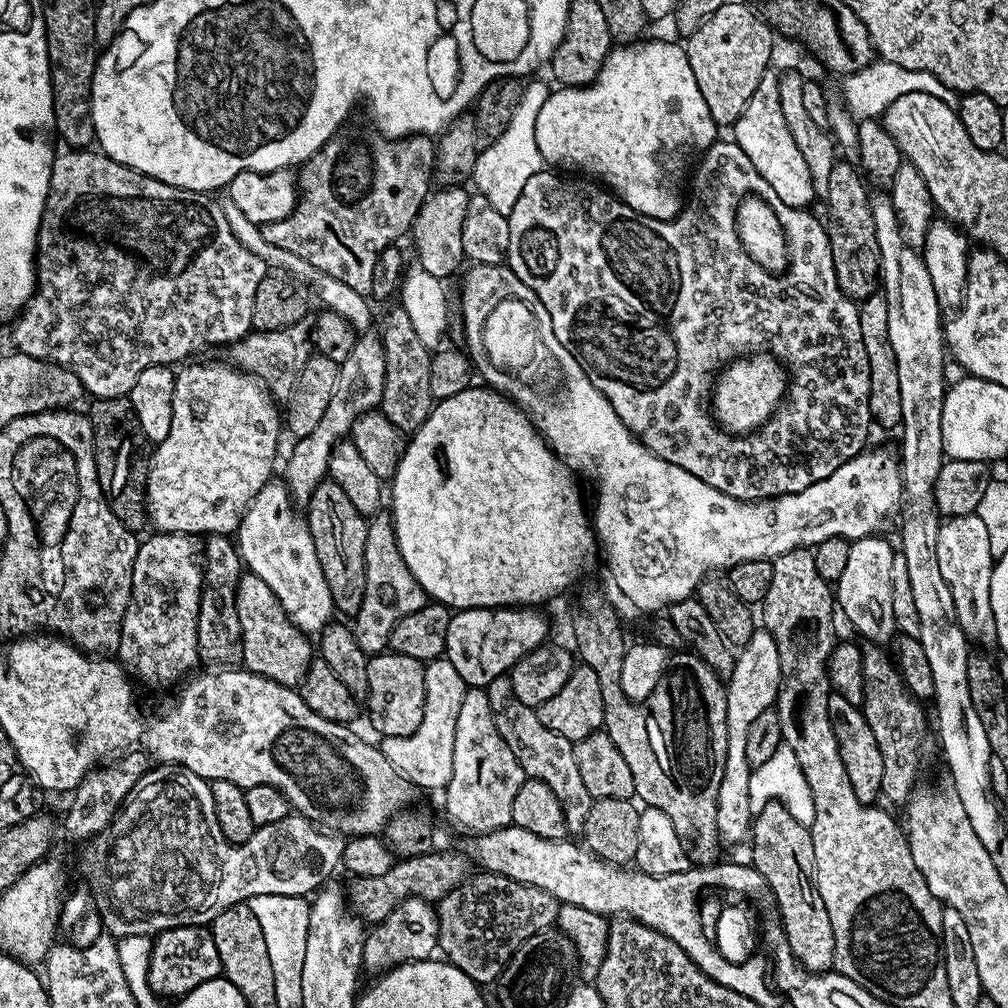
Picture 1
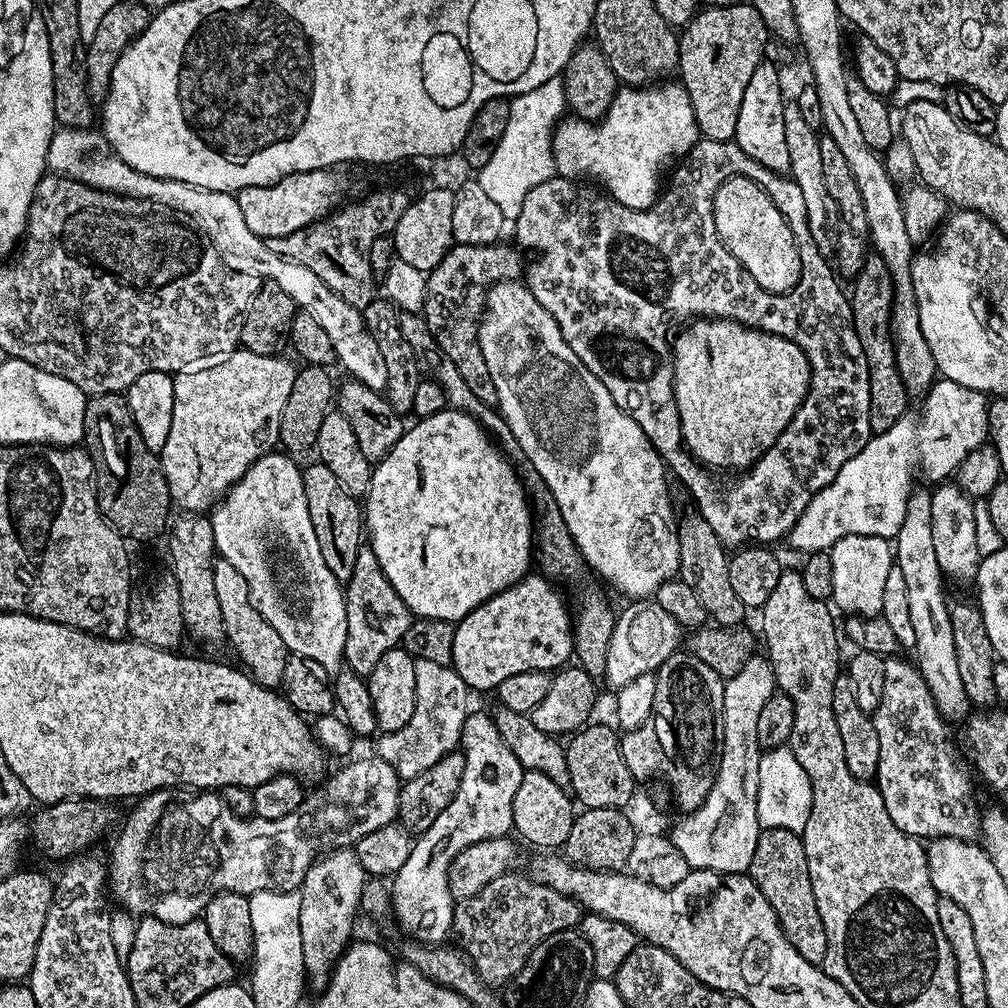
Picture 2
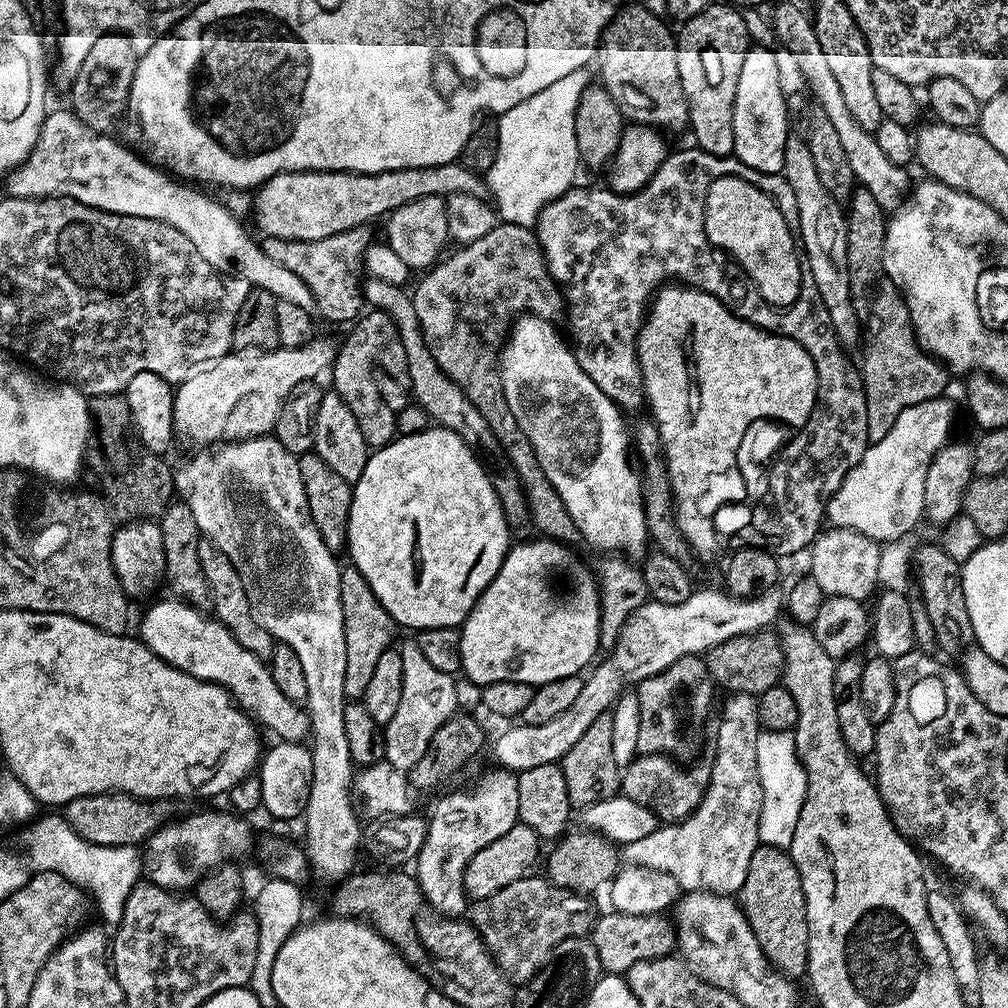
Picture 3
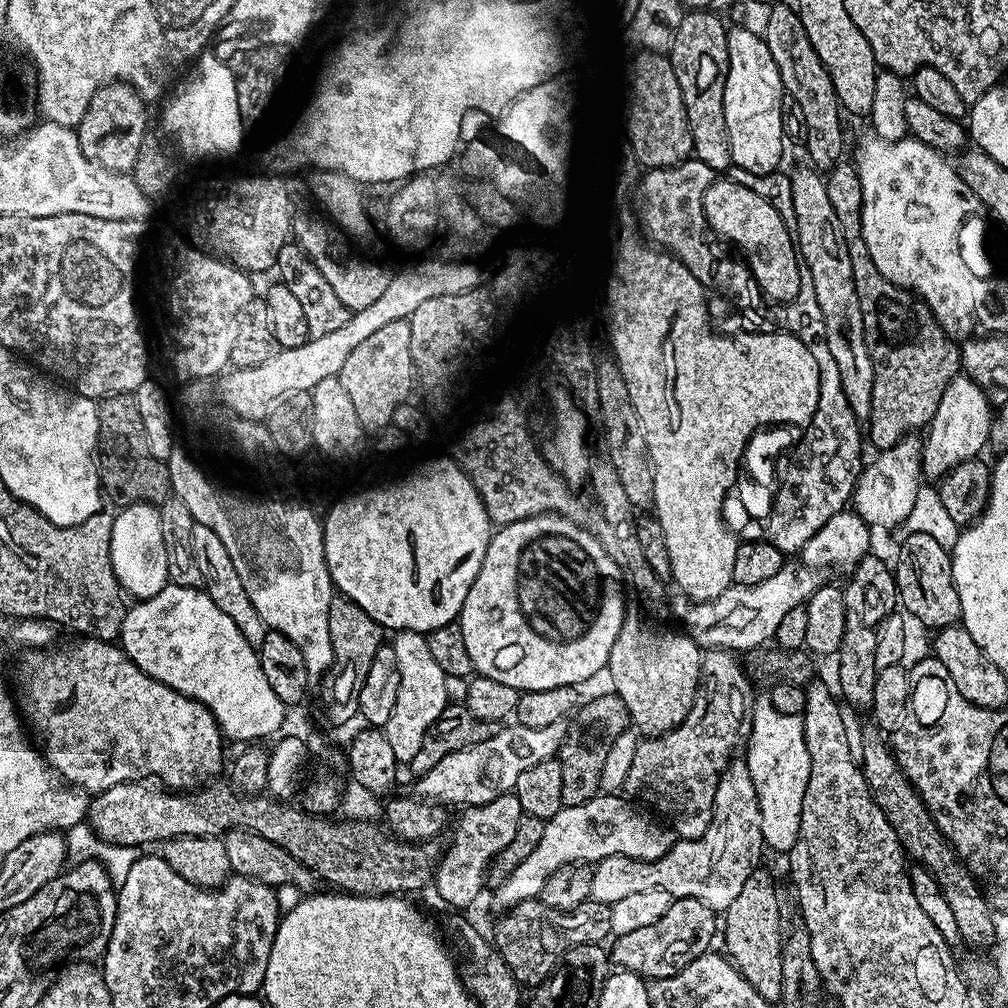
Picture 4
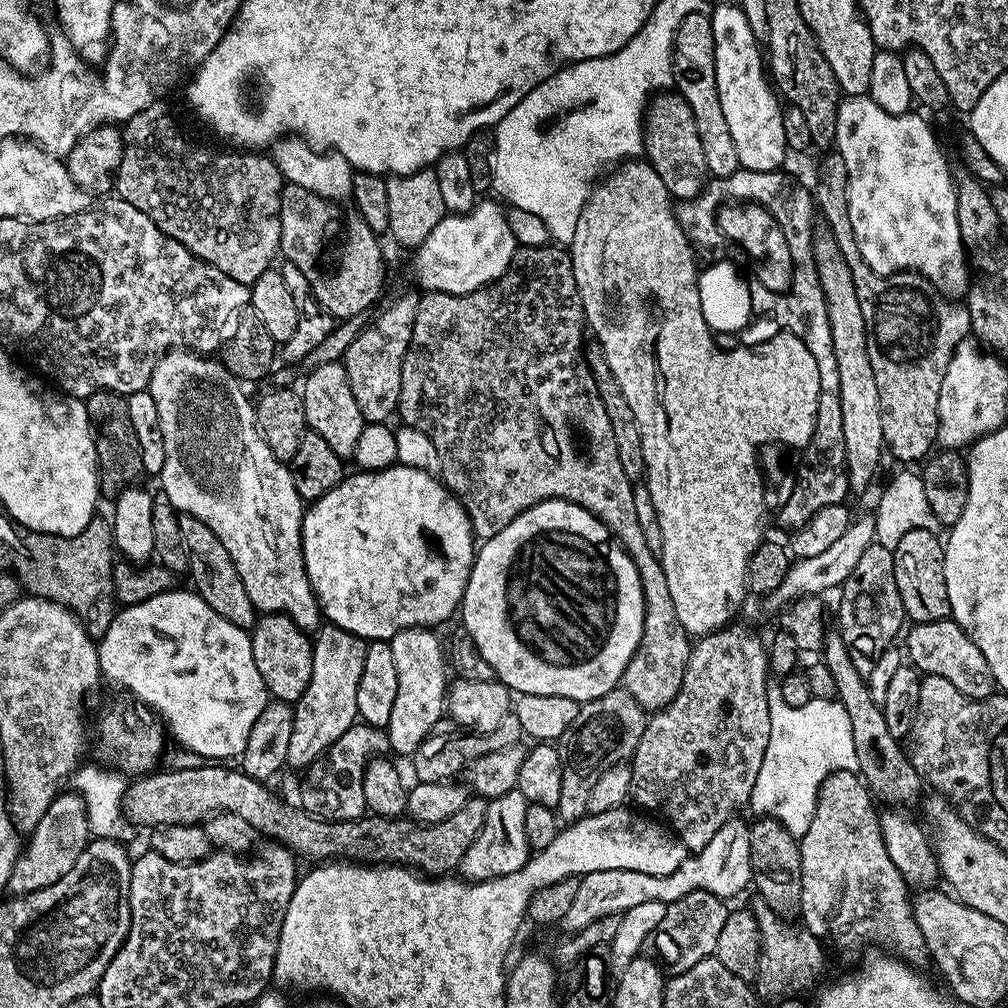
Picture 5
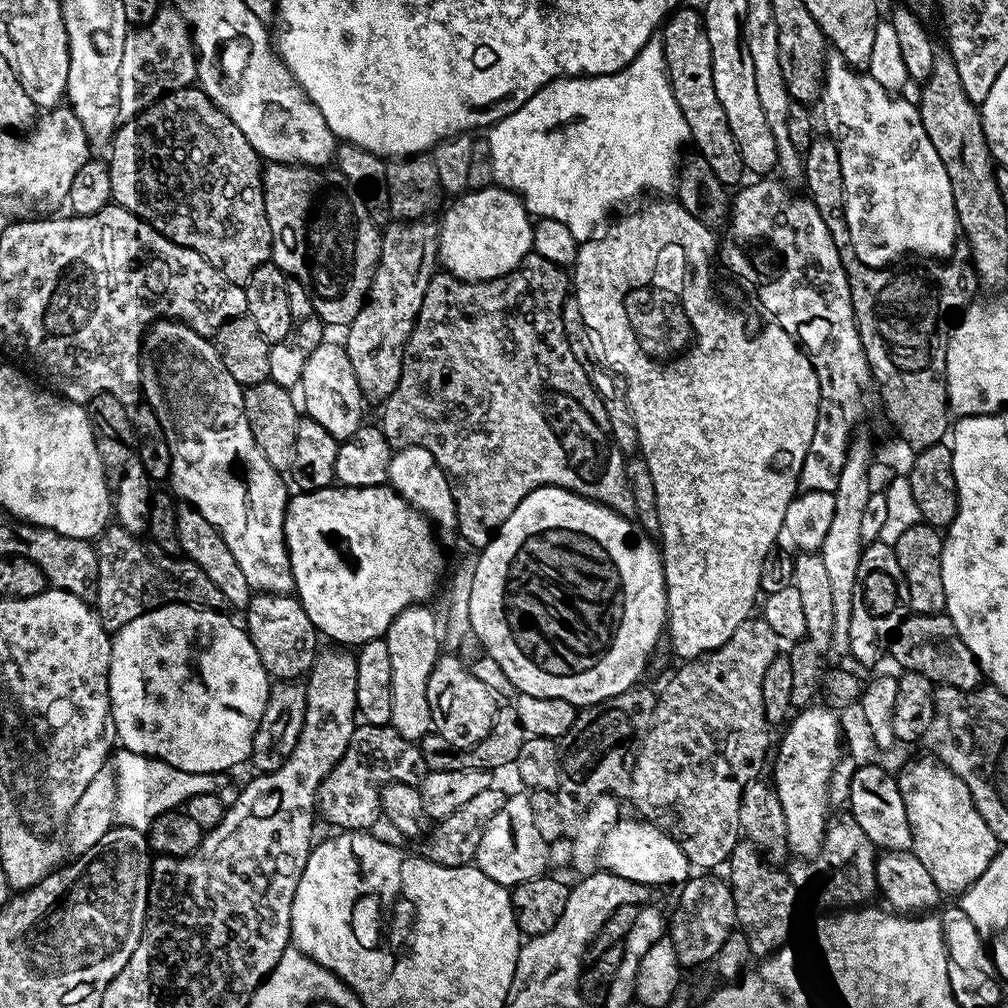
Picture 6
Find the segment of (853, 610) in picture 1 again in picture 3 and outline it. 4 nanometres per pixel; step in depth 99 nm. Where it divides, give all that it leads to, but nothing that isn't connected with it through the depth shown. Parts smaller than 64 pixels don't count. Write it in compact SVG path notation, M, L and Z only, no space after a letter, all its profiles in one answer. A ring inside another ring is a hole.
M829 527L821 531L810 545L810 553L812 552L810 574L814 582L822 586L825 597L841 596L861 602L867 601L867 596L871 597L879 585L880 550L881 545L877 541L866 538L854 530Z

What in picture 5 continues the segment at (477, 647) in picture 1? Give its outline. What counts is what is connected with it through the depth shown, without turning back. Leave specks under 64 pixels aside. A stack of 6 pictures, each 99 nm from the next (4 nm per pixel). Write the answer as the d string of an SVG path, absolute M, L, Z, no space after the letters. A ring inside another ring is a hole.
M543 500L538 502L530 510L518 514L506 530L494 534L494 538L483 541L476 553L476 560L472 564L472 573L468 579L468 585L464 591L464 601L458 609L462 626L474 638L474 646L490 662L496 679L505 684L513 693L519 694L562 694L562 698L574 698L581 702L587 702L594 698L602 698L611 688L617 687L624 679L624 671L634 658L634 654L640 645L642 630L644 629L644 591L638 570L630 558L630 554L620 541L613 536L612 531L600 521L599 517L590 514L582 506L565 500Z

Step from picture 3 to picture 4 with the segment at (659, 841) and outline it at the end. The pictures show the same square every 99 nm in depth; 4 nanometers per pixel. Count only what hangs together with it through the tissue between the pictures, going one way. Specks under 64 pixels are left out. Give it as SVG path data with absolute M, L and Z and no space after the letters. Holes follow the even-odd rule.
M740 758L733 759L727 770L722 774L718 782L718 790L714 794L714 810L712 821L702 834L702 838L693 840L677 839L669 852L660 860L647 861L635 860L629 856L611 856L599 861L592 868L592 881L590 882L590 897L600 904L613 904L622 902L622 898L630 894L638 894L641 890L666 890L674 898L685 896L686 898L698 898L706 906L713 910L726 910L734 898L746 886L746 878L757 871L760 860L760 851L765 851L762 834L762 812L759 810L759 798L755 792L754 782L751 780L750 770L745 761Z

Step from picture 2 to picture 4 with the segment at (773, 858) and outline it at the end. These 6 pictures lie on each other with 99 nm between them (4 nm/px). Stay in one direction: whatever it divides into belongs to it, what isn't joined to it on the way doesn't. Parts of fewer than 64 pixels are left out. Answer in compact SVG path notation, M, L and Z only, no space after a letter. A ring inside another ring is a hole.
M757 870L746 878L738 898L730 902L722 916L722 940L729 960L736 969L748 979L750 986L762 994L769 1002L776 1002L782 996L782 924L780 928L780 896L776 893L776 884L772 876L763 870Z

